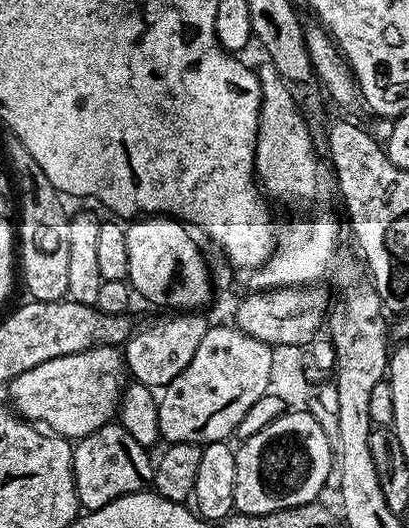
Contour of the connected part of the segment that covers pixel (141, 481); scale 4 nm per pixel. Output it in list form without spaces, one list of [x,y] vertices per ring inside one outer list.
[[[118,424],[102,426],[78,439],[73,446],[73,476],[80,507],[87,512],[100,510],[121,496],[148,489],[154,483],[155,468],[153,458],[147,454],[148,447],[137,444]]]

